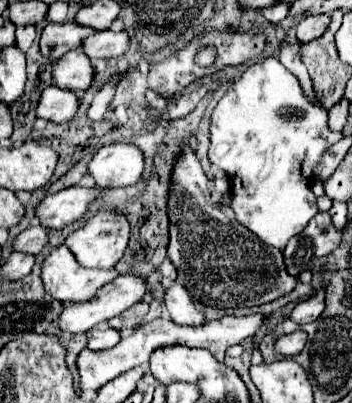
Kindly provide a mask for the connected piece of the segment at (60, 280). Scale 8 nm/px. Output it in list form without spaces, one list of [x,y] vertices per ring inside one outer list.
[[[59,246],[45,258],[41,274],[45,290],[61,302],[87,302],[117,276],[117,270],[83,268],[67,246]]]

